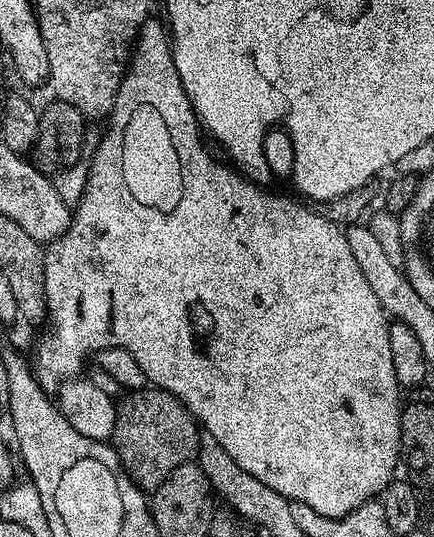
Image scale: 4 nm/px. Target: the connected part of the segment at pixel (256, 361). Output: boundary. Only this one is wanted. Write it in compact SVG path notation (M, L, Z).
M146 18L137 33L135 53L115 96L113 113L107 118L109 131L102 136L101 142L96 143L89 162L87 188L72 211L69 227L63 236L45 246L47 322L53 325L53 334L43 335L37 346L37 355L32 355L33 374L45 393L53 396L66 382L78 377L80 370L77 369L88 354L96 355L108 346L122 346L135 356L139 368L143 368L146 383L158 390L171 392L171 396L179 399L192 412L204 433L215 436L215 440L223 444L223 449L230 454L231 460L235 460L235 464L239 464L239 468L251 472L255 480L263 480L267 488L275 488L279 496L290 502L307 504L307 508L315 508L319 516L342 518L380 495L398 473L396 470L402 457L400 416L403 390L395 380L395 364L391 364L391 319L383 304L379 304L374 290L367 285L359 264L355 264L351 244L347 244L342 227L316 214L312 205L296 197L272 194L265 190L269 188L249 181L232 165L213 159L212 152L205 147L206 139L191 100L179 80L170 31L162 23L161 27L155 18Z

